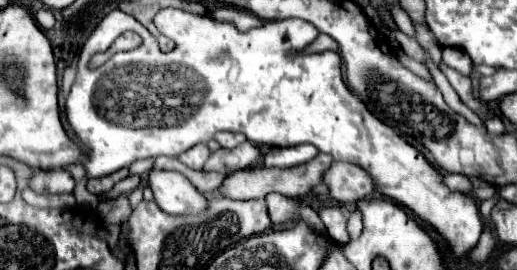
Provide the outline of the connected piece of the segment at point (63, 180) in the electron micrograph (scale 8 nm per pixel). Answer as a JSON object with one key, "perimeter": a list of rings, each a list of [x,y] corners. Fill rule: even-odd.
{"perimeter":[[[36,169],[28,181],[28,187],[34,193],[72,193],[74,179],[64,173],[42,173]]]}

